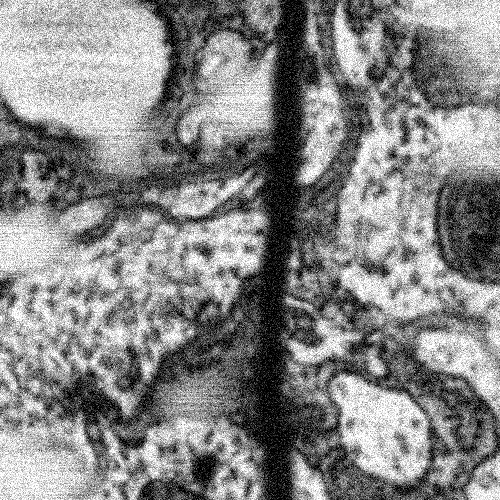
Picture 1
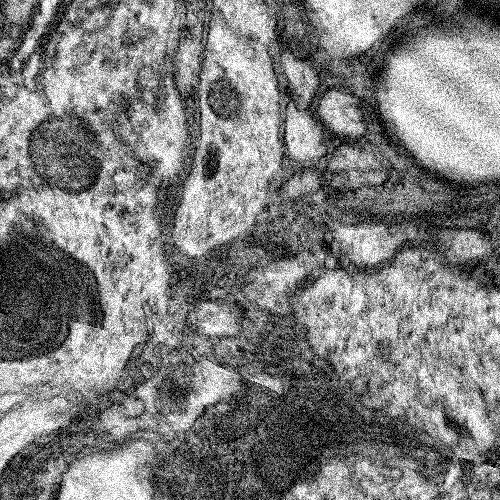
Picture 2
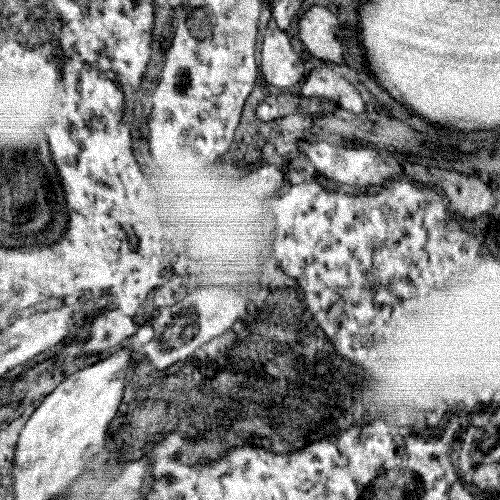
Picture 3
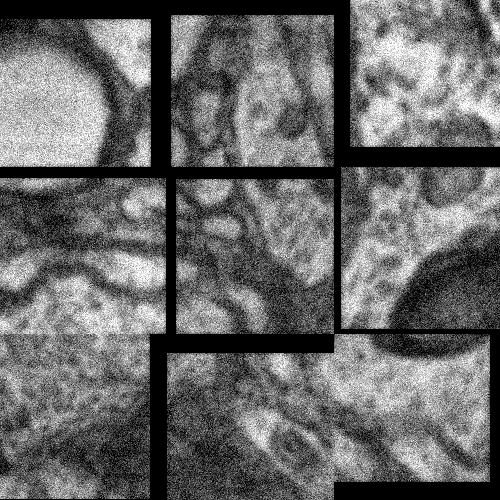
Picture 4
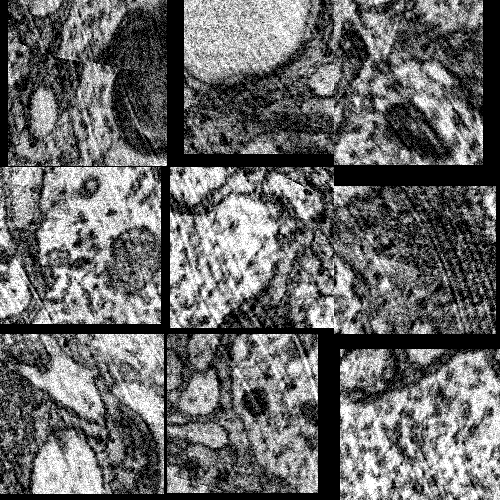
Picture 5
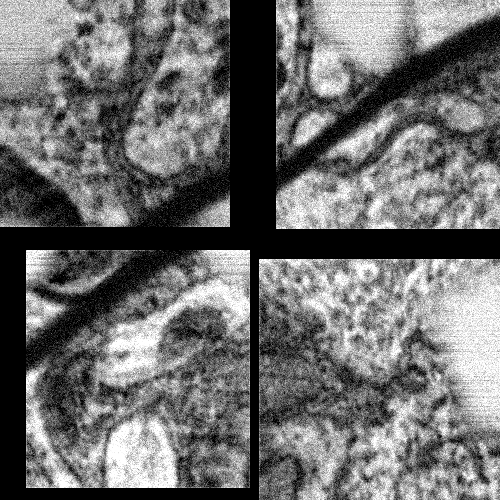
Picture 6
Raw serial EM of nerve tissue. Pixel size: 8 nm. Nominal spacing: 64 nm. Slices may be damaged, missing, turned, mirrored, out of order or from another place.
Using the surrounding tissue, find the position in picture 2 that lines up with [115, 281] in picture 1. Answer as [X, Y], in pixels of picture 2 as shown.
[433, 320]

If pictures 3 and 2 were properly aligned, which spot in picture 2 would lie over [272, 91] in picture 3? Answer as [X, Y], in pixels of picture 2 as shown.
[295, 171]

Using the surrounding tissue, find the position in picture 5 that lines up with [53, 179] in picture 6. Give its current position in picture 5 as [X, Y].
[102, 40]

